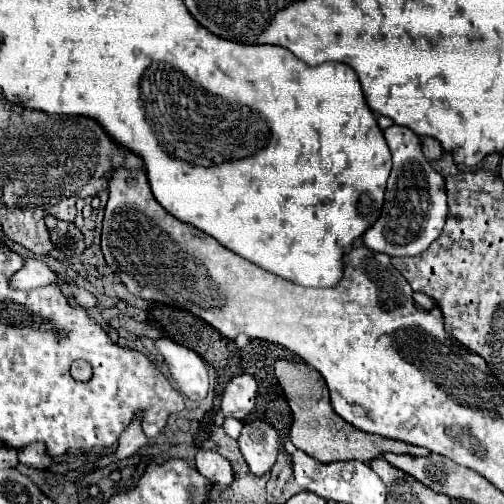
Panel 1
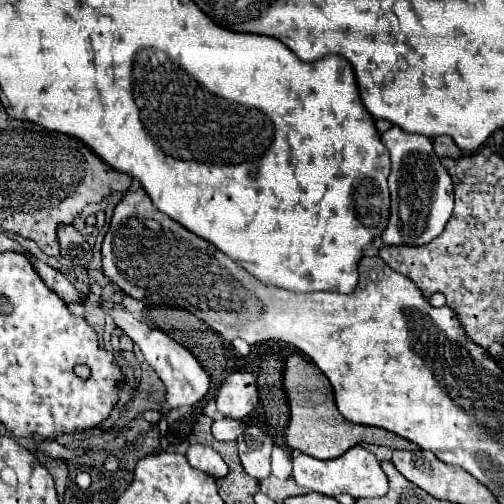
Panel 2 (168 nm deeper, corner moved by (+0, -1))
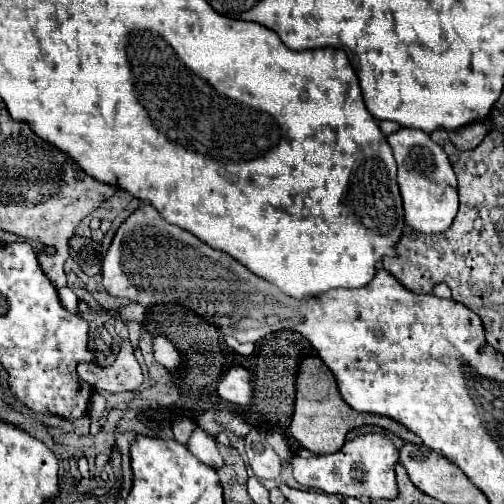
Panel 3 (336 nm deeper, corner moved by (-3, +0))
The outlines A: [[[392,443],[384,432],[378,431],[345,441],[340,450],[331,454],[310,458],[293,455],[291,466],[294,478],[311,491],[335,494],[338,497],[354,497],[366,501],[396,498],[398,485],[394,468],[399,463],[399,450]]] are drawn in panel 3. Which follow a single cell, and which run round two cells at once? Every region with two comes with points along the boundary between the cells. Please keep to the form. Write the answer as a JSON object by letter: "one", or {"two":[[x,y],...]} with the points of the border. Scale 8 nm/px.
{"A":"one"}

